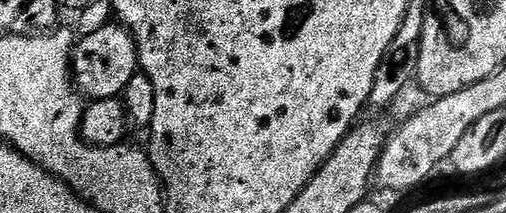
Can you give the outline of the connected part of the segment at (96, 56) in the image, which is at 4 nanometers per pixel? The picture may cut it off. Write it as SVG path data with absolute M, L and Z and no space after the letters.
M118 22L97 30L97 34L82 37L71 53L71 67L76 88L88 101L122 97L129 78L140 71L139 51L130 32Z

